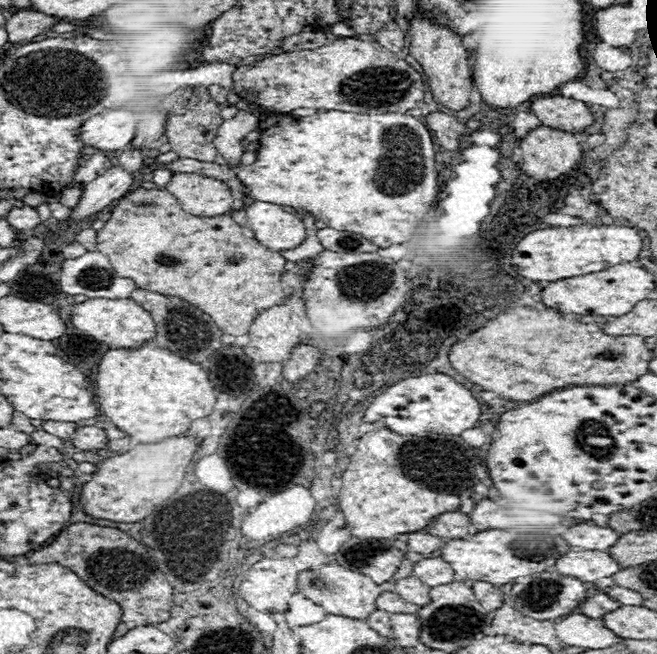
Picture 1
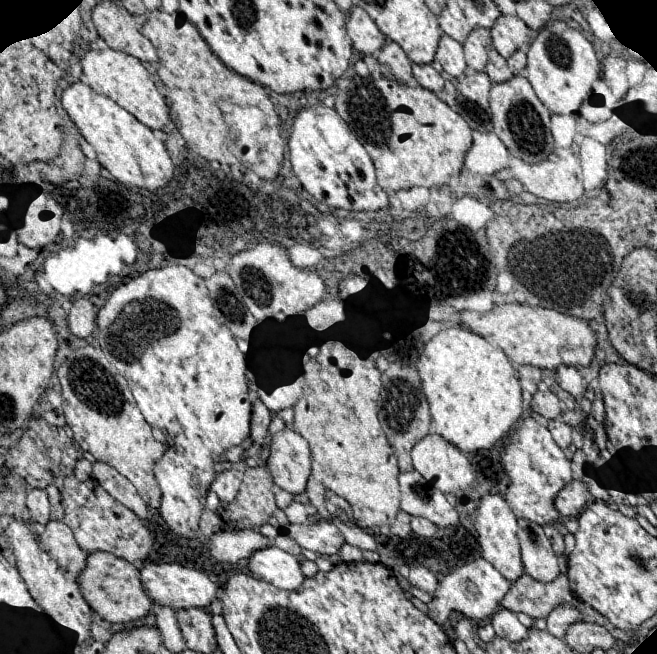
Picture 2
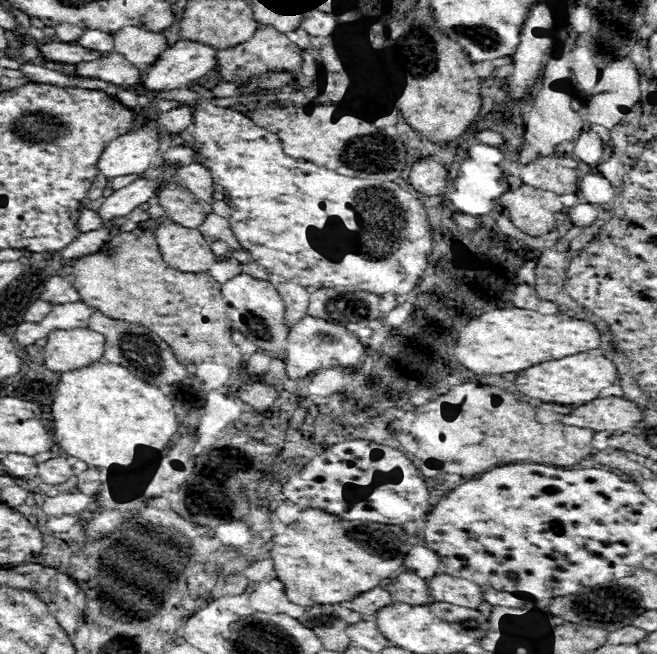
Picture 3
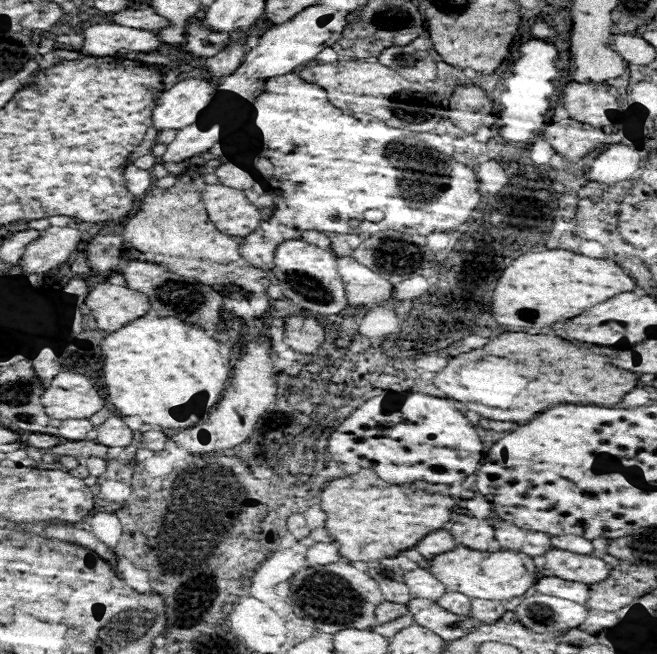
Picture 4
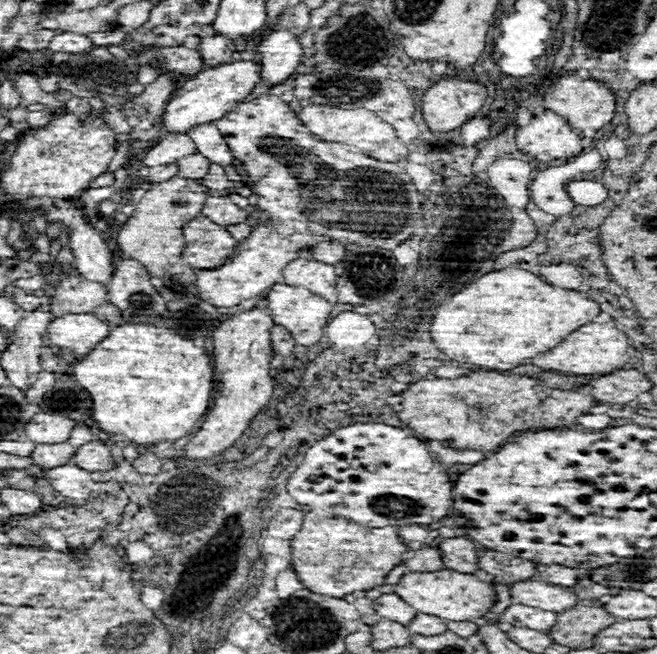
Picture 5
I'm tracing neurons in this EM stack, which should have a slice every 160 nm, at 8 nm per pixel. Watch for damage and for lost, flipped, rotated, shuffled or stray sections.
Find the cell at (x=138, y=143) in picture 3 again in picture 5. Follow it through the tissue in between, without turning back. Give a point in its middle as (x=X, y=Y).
(x=216, y=92)

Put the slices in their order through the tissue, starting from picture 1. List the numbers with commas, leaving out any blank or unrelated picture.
1, 2, 3, 4, 5

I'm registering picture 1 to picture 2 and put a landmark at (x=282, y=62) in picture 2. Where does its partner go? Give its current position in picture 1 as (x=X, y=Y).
(x=525, y=428)

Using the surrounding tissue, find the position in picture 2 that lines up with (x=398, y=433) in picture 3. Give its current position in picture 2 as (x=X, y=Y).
(x=278, y=176)

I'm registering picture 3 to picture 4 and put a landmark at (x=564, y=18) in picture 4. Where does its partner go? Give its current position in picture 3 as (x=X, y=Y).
(x=531, y=72)

